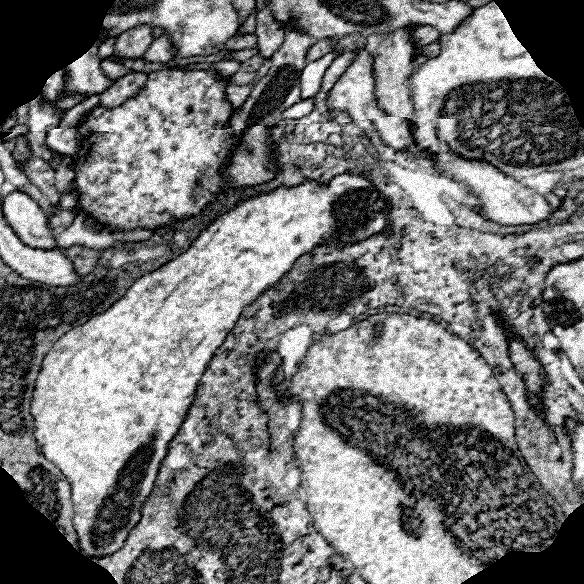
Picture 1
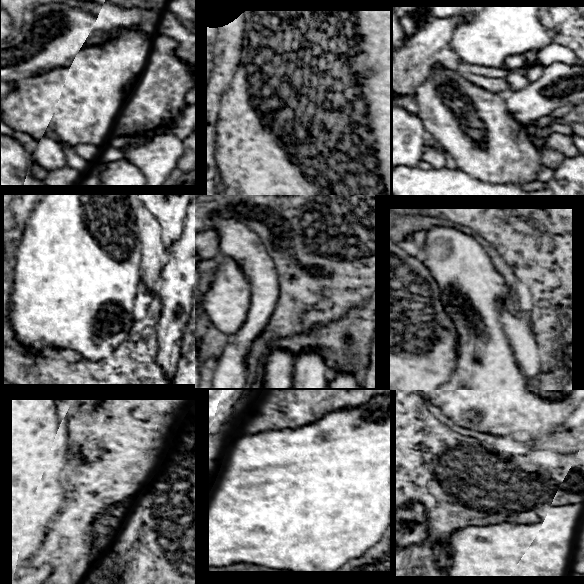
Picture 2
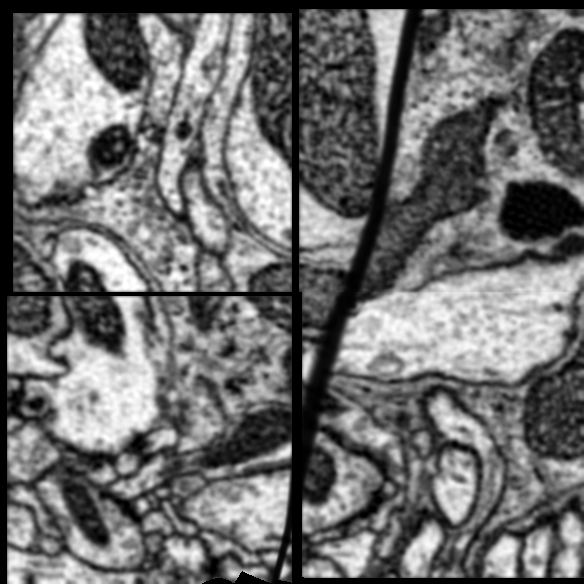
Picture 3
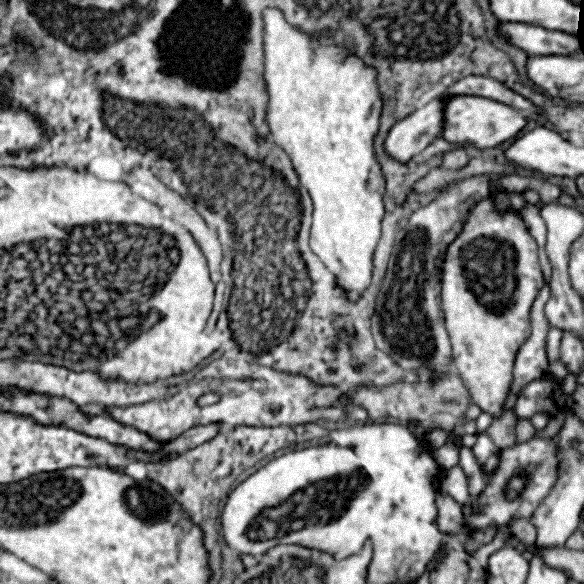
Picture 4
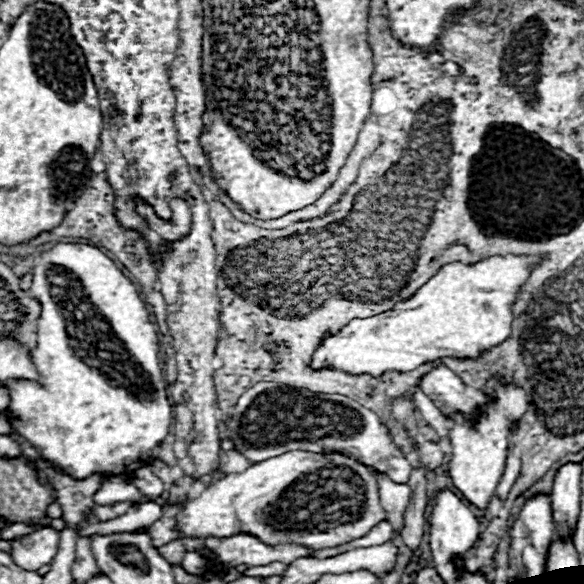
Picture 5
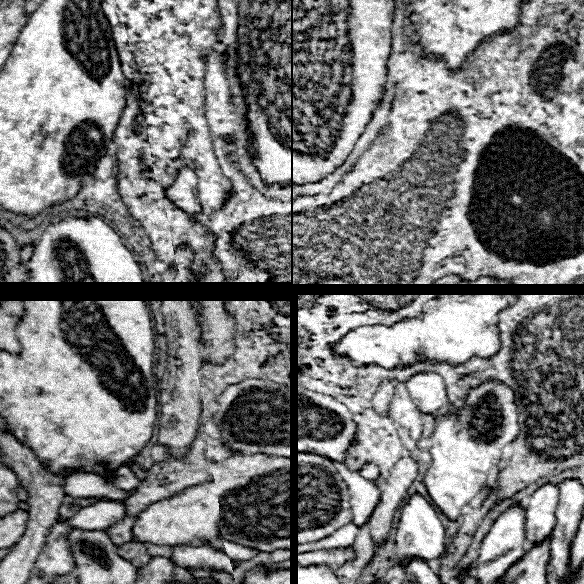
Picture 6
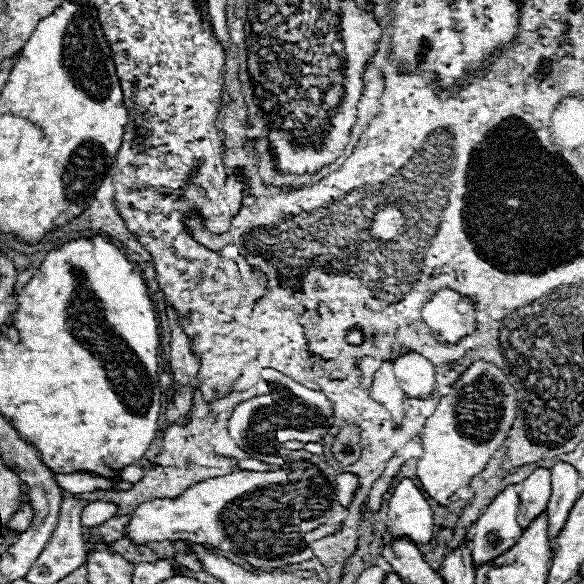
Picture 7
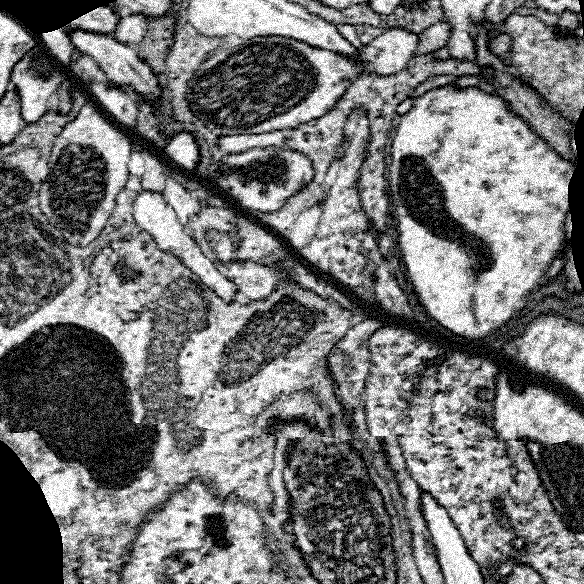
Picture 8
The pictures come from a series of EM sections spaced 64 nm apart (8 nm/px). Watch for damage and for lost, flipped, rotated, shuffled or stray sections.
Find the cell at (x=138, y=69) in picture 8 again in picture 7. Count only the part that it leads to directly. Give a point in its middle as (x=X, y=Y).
(x=408, y=560)

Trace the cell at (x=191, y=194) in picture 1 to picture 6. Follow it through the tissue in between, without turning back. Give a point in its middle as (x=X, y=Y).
(x=267, y=502)

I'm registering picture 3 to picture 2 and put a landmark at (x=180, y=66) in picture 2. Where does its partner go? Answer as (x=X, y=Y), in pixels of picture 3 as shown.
(x=379, y=459)

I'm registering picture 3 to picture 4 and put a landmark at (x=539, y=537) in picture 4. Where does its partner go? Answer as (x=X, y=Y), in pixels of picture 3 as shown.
(x=50, y=561)

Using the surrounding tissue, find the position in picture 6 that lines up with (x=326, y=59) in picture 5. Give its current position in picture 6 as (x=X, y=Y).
(x=355, y=48)

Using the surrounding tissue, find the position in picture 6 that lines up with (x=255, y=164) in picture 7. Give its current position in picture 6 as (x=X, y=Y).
(x=255, y=158)

